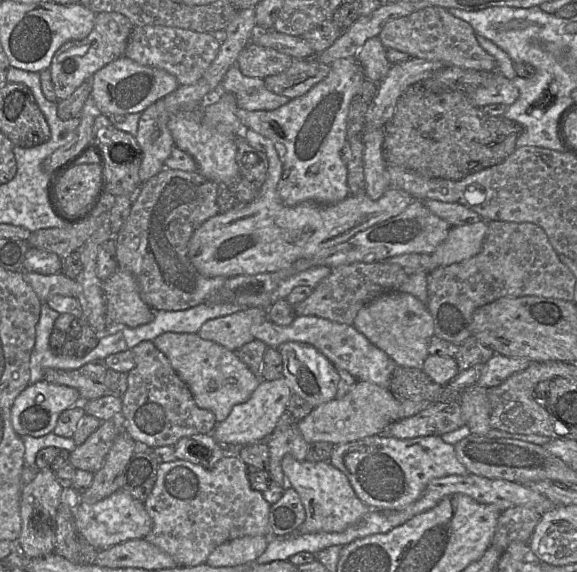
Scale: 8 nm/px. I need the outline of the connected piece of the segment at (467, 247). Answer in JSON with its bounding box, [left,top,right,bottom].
[428,220,488,267]

